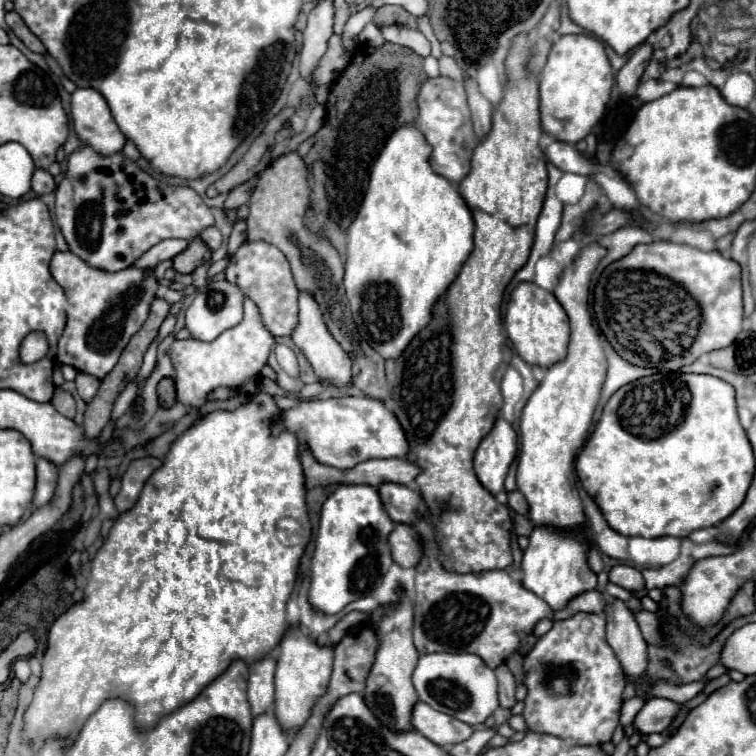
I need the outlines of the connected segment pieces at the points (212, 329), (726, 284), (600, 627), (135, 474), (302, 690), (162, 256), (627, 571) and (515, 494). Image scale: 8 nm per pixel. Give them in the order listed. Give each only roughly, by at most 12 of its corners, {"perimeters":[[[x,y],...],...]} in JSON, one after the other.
{"perimeters":[[[212,281],[186,309],[186,329],[214,341],[242,321],[242,291]],[[654,241],[594,287],[600,333],[662,373],[742,331],[740,265]],[[602,613],[524,655],[530,731],[602,745],[624,671]],[[134,459],[114,499],[120,513],[138,501],[144,483],[162,461]],[[288,629],[274,717],[288,735],[328,689],[334,651]],[[184,239],[160,241],[132,267],[154,269],[186,249]],[[614,565],[610,581],[628,589],[644,589],[640,569],[632,565]],[[520,491],[508,493],[508,507],[520,515],[528,513],[528,503]]]}

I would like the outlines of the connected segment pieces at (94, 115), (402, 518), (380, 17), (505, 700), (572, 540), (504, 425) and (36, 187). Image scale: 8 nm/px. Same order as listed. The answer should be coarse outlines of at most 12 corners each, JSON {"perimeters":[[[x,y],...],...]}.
{"perimeters":[[[76,89],[70,115],[78,139],[104,157],[122,151],[106,99]],[[398,483],[378,485],[384,511],[394,523],[412,523],[418,493]],[[400,5],[376,11],[376,27],[398,25],[418,29],[418,17]],[[508,665],[494,669],[500,707],[516,703],[516,679]],[[534,527],[522,585],[564,609],[596,589],[590,535]],[[498,417],[474,455],[474,471],[492,495],[516,457],[516,433]],[[44,169],[32,175],[32,191],[46,195],[56,189],[54,177]]]}

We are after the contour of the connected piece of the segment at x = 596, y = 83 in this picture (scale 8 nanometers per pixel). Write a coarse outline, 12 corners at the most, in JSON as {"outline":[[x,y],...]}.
{"outline":[[562,35],[540,75],[542,129],[578,143],[614,71],[592,35]]}

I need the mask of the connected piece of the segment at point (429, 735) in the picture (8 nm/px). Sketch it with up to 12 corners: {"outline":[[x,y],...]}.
{"outline":[[418,701],[412,725],[432,743],[456,745],[472,727]]}

